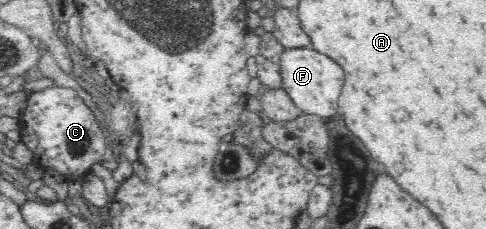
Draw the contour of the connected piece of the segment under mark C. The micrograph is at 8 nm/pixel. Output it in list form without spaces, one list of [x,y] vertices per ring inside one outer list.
[[[54,85],[30,93],[27,106],[18,120],[20,128],[16,136],[54,180],[66,180],[74,185],[91,172],[90,168],[94,168],[94,163],[103,160],[107,143],[100,122],[78,92],[71,88]]]

